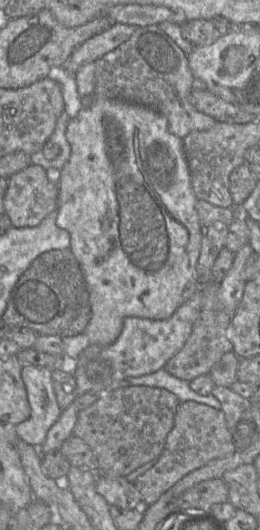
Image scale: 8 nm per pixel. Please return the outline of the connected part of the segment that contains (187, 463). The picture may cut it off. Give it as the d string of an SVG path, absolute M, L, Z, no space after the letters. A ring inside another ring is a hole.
M195 401L180 402L163 451L153 467L140 475L134 486L142 498L142 507L155 503L162 494L190 472L210 461L231 456L235 452L232 433L222 410Z

